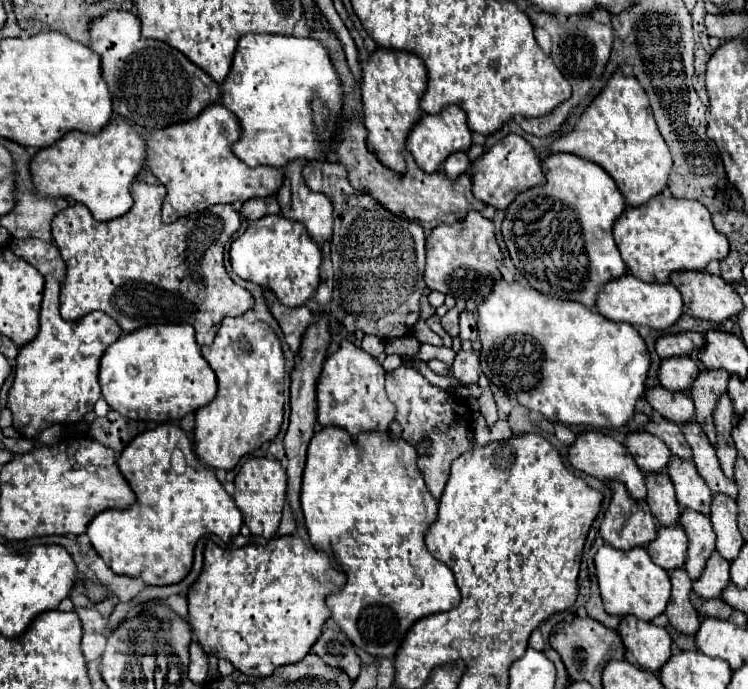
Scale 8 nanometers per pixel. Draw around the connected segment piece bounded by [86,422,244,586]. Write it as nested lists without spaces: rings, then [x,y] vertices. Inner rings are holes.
[[[174,422],[160,424],[152,430],[146,430],[140,436],[136,436],[136,440],[132,440],[132,444],[128,444],[128,448],[124,448],[124,452],[120,454],[118,466],[120,466],[122,476],[128,480],[130,488],[136,494],[136,504],[132,504],[132,508],[128,508],[128,510],[100,512],[90,522],[88,532],[86,532],[90,536],[90,542],[94,546],[94,550],[98,552],[98,556],[106,562],[106,566],[112,572],[142,578],[146,584],[152,584],[152,586],[178,584],[188,576],[188,572],[192,568],[194,550],[198,540],[207,534],[216,534],[222,540],[226,540],[226,544],[232,544],[236,540],[236,536],[240,534],[240,528],[242,528],[244,520],[242,520],[240,510],[236,508],[236,502],[224,490],[224,486],[218,482],[214,470],[208,468],[194,454],[192,440]],[[176,446],[184,452],[186,462],[188,462],[184,474],[168,472],[172,468],[170,466],[170,454]]]

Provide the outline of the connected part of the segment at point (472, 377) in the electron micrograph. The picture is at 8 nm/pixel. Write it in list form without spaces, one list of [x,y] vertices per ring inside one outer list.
[[[460,350],[456,354],[456,360],[452,364],[452,372],[454,376],[462,382],[462,384],[476,384],[478,376],[480,376],[480,358],[478,352],[474,350]]]

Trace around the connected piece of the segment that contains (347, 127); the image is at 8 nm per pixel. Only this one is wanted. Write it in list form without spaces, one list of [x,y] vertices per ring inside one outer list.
[[[352,120],[352,122],[342,124],[342,130],[340,130],[340,134],[334,134],[334,140],[338,140],[338,142],[332,144],[332,152],[336,154],[338,162],[342,162],[348,168],[350,184],[358,192],[366,192],[366,194],[374,196],[376,200],[380,200],[380,204],[386,206],[396,216],[416,220],[426,232],[434,230],[440,224],[460,222],[466,216],[466,212],[470,212],[470,210],[482,212],[486,208],[480,200],[474,198],[472,180],[470,180],[468,174],[460,176],[456,182],[450,182],[442,170],[428,174],[414,162],[410,152],[404,152],[406,154],[404,158],[406,158],[406,164],[408,164],[408,172],[404,176],[382,166],[376,160],[376,156],[370,154],[370,150],[364,144],[360,120]]]

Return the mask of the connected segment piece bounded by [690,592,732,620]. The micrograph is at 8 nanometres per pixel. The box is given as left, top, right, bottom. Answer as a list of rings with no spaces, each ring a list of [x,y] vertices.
[[[694,592],[690,594],[690,600],[694,600],[694,608],[698,610],[698,614],[702,618],[718,618],[718,620],[728,620],[732,614],[732,608],[728,604],[724,604],[722,598],[714,598],[714,600],[702,600],[698,598]]]

